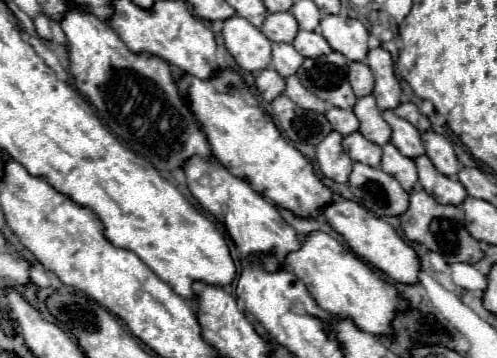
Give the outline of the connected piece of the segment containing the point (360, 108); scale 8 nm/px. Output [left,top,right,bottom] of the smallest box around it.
[354,96,392,144]

